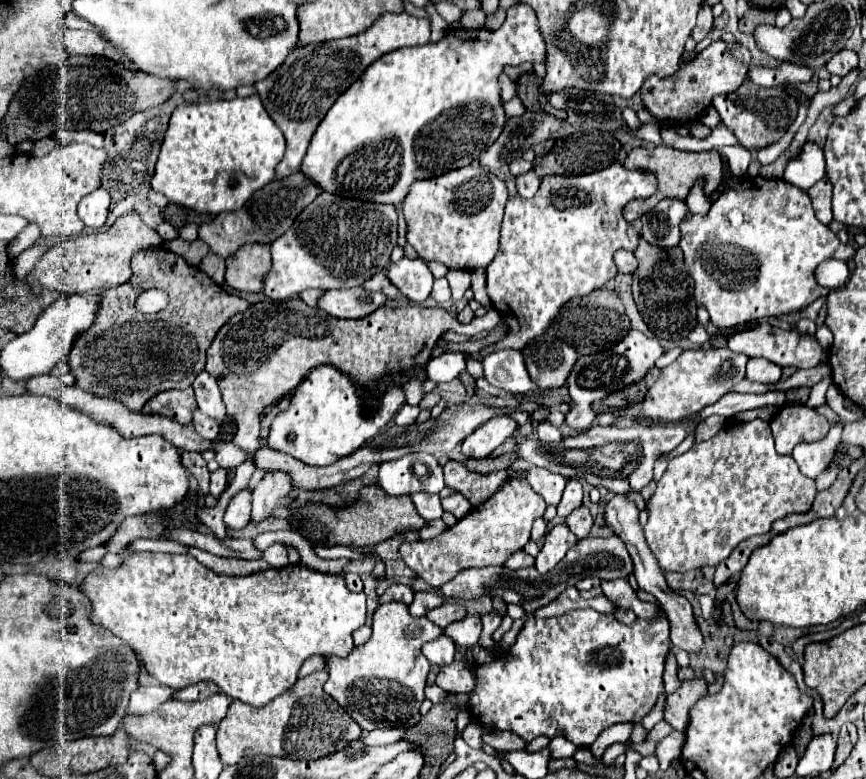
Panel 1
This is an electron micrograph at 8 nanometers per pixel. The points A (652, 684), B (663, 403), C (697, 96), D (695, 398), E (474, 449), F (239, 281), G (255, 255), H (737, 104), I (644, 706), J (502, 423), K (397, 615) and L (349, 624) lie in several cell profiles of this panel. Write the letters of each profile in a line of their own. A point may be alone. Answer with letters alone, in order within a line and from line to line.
A I
B D
C
E J
F G
H
K
L

